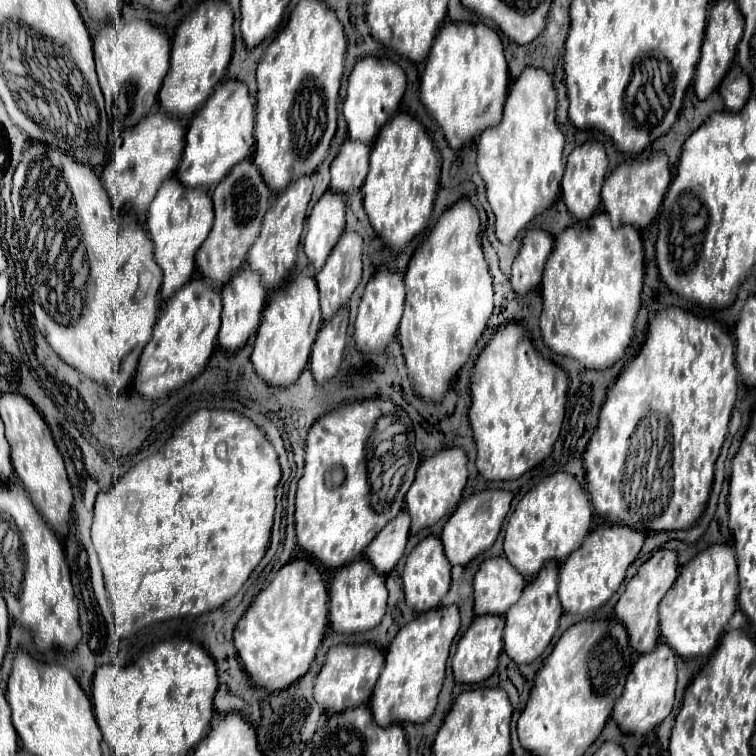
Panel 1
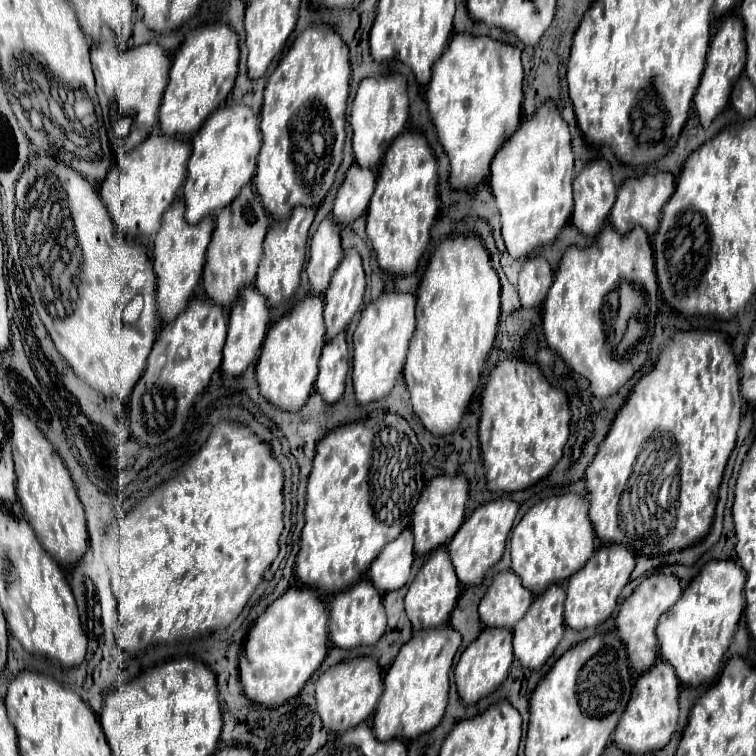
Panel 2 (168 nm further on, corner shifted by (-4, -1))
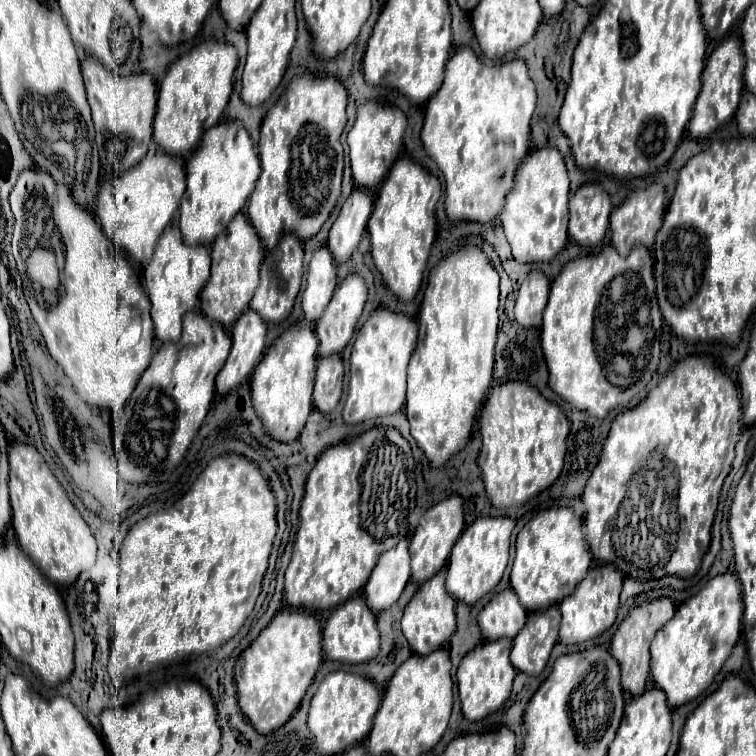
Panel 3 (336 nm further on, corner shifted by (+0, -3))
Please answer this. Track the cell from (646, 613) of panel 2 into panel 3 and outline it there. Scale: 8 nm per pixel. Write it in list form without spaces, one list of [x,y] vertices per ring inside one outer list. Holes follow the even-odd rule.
[[[658,598],[658,600],[632,608],[628,618],[618,626],[618,632],[614,634],[612,644],[610,644],[610,652],[622,668],[622,690],[624,692],[632,696],[640,696],[646,690],[646,682],[650,674],[650,650],[648,650],[650,642],[656,636],[656,632],[674,616],[674,612],[676,608],[670,598]]]

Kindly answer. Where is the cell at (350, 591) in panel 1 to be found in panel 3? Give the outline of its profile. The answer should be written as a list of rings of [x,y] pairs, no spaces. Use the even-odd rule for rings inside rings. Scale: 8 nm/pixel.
[[[354,596],[352,600],[340,604],[340,608],[334,608],[324,630],[322,630],[322,650],[324,658],[348,662],[348,664],[362,664],[370,662],[380,652],[380,634],[376,628],[376,616],[366,606],[362,596]]]

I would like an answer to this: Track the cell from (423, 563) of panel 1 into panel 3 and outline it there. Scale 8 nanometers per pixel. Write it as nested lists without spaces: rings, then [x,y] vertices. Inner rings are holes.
[[[438,572],[428,580],[428,584],[422,584],[416,592],[416,596],[410,600],[408,608],[402,616],[402,632],[412,648],[414,654],[426,656],[438,648],[446,648],[452,634],[456,632],[456,616],[454,616],[454,598],[446,592],[446,572]]]

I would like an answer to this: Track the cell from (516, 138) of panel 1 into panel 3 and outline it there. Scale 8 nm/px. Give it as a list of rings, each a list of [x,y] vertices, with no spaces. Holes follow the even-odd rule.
[[[556,148],[534,150],[524,158],[516,172],[514,190],[506,196],[506,208],[500,216],[506,230],[506,238],[512,246],[516,262],[550,262],[568,242],[568,198],[570,198],[570,180],[564,168],[564,160]]]

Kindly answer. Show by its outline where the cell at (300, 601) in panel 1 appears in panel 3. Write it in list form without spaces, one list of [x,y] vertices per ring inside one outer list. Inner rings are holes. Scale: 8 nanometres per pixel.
[[[282,612],[260,632],[236,666],[238,706],[260,734],[278,730],[298,710],[322,662],[320,624],[312,614]]]

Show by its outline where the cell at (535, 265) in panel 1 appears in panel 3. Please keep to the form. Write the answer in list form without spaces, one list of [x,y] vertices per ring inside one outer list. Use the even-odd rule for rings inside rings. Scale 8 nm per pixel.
[[[532,270],[522,282],[516,298],[516,320],[522,328],[540,328],[548,302],[550,282],[540,270]]]

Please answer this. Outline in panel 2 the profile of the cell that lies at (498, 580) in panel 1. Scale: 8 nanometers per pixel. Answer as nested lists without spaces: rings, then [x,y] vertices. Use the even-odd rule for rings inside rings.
[[[500,572],[492,578],[480,600],[480,620],[492,628],[512,628],[532,604],[534,594],[522,586],[514,572]]]

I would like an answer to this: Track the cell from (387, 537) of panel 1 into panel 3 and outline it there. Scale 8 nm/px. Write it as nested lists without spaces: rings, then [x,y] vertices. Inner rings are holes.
[[[400,540],[396,548],[380,556],[372,576],[364,588],[366,604],[372,612],[388,610],[400,598],[406,582],[410,580],[410,554],[408,540]]]

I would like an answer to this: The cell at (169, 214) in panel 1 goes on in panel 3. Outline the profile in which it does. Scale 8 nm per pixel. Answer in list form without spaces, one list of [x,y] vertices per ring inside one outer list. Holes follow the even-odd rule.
[[[168,228],[160,236],[156,244],[156,252],[152,262],[144,270],[144,288],[152,302],[152,320],[154,332],[160,342],[176,342],[182,334],[182,318],[186,312],[194,310],[198,302],[198,294],[204,288],[210,276],[210,250],[208,248],[192,248],[182,242],[180,230]]]

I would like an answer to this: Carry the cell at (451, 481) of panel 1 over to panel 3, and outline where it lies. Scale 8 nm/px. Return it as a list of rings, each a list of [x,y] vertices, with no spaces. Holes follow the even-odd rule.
[[[450,496],[432,508],[420,518],[420,524],[414,532],[414,538],[410,542],[410,556],[412,556],[412,580],[420,586],[426,580],[430,580],[436,572],[444,570],[450,558],[450,550],[454,542],[460,538],[464,530],[464,510],[462,510],[462,498]]]

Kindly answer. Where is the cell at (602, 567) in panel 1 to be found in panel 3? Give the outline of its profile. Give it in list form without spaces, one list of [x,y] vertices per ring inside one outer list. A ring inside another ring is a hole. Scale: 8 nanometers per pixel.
[[[600,564],[588,572],[588,576],[580,582],[580,588],[572,592],[572,596],[566,596],[560,602],[560,642],[562,644],[582,644],[586,640],[592,640],[606,632],[618,616],[618,600],[622,590],[622,574],[612,564]]]

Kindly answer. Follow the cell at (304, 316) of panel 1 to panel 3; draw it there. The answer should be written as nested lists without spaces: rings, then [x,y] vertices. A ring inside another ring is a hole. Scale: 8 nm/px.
[[[296,324],[282,332],[282,336],[272,344],[262,362],[256,366],[250,388],[252,406],[256,416],[262,420],[266,434],[278,442],[294,442],[312,410],[312,388],[316,374],[316,348],[318,340],[310,324]]]

